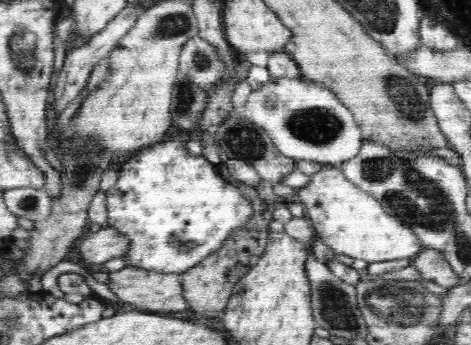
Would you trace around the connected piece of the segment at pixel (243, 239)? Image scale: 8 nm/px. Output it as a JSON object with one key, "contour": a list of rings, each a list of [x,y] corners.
{"contour":[[[254,212],[250,221],[243,223],[238,229],[231,230],[229,237],[222,245],[203,258],[197,265],[187,269],[181,277],[181,286],[184,287],[184,297],[187,298],[189,309],[195,317],[219,317],[227,305],[227,301],[233,295],[234,286],[249,271],[250,267],[261,257],[265,249],[267,237],[268,218]]]}

